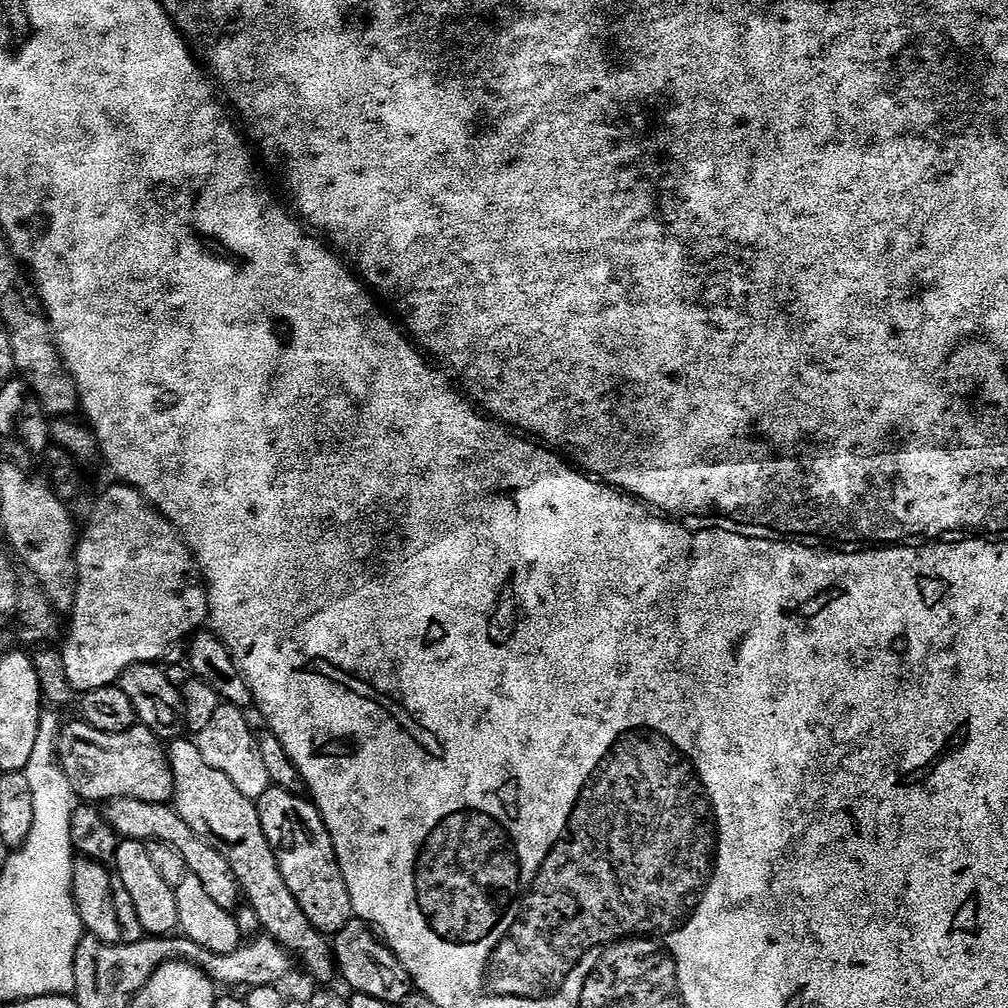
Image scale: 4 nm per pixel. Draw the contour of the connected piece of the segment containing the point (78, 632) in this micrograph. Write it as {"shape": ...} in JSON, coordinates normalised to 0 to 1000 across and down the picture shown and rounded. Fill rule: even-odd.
{"shape":[[[126,482],[115,483],[119,484],[107,484],[100,490],[99,497],[96,498],[95,505],[92,506],[91,513],[88,514],[87,521],[83,524],[83,533],[80,536],[78,533],[75,540],[75,599],[69,608],[71,620],[68,623],[66,620],[65,630],[62,635],[65,669],[68,670],[69,681],[72,688],[75,688],[114,680],[120,669],[131,659],[149,659],[158,656],[158,651],[165,650],[170,639],[177,638],[182,631],[189,632],[195,625],[201,624],[207,614],[204,576],[198,569],[198,563],[195,562],[190,547],[187,545],[187,539],[158,506],[148,500],[143,489]]]}

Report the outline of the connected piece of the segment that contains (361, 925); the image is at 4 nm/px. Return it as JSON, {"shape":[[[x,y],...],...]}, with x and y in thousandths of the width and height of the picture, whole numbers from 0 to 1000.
{"shape":[[[350,911],[338,925],[332,926],[331,947],[336,971],[341,971],[350,985],[358,984],[387,998],[395,998],[411,982],[409,971],[397,951],[360,913]]]}

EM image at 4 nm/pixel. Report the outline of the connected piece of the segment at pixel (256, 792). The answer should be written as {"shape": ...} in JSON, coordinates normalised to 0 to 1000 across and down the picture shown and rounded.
{"shape":[[[219,696],[216,705],[208,712],[204,724],[193,727],[192,733],[196,744],[200,744],[200,752],[212,760],[212,764],[220,764],[244,792],[257,796],[260,788],[268,780],[268,768],[264,768],[264,759],[260,756],[260,748],[256,748],[255,727],[250,727],[250,718],[246,715],[247,707],[243,703]]]}

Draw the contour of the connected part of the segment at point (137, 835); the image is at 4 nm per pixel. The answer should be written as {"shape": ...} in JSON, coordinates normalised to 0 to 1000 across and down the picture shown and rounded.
{"shape":[[[117,792],[106,795],[105,809],[120,831],[144,835],[160,833],[173,839],[173,843],[177,843],[177,847],[181,847],[181,851],[185,851],[188,866],[194,869],[196,875],[200,875],[204,887],[216,899],[220,899],[220,903],[233,906],[239,900],[238,876],[232,867],[232,862],[228,860],[228,855],[224,855],[224,851],[220,851],[220,847],[211,837],[204,835],[196,827],[192,827],[192,823],[188,823],[188,819],[185,819],[185,815],[181,815],[181,812],[170,797],[154,798],[133,792]]]}

